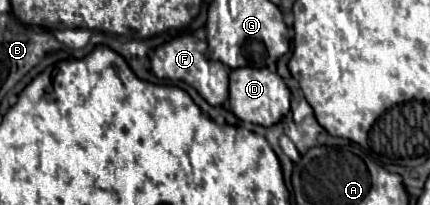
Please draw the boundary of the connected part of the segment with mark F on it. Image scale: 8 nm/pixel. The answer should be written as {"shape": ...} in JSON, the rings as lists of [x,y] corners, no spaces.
{"shape":[[[179,35],[179,37],[171,39],[169,43],[163,43],[155,49],[155,55],[151,59],[151,71],[159,79],[173,79],[173,81],[189,83],[191,87],[197,89],[197,93],[209,105],[223,105],[225,99],[229,97],[229,93],[227,93],[227,89],[229,89],[229,83],[227,83],[229,69],[219,61],[207,59],[205,49],[207,49],[207,41],[197,39],[193,35]]]}

